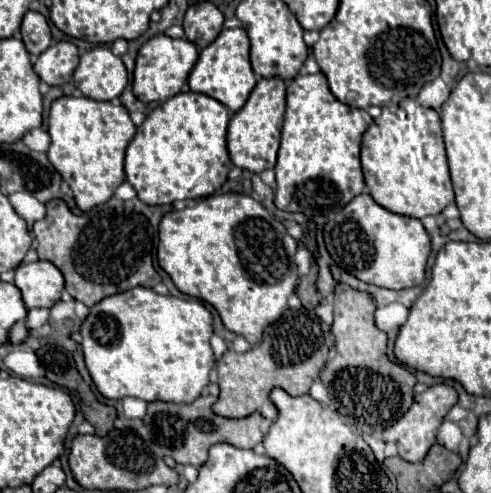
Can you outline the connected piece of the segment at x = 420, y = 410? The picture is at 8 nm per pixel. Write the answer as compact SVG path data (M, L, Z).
M437 384L427 388L423 394L415 396L413 408L409 408L409 412L405 416L401 416L401 420L397 420L397 424L389 426L383 432L383 440L385 442L393 442L397 444L399 456L407 462L421 462L425 458L425 454L429 452L429 448L435 444L437 438L437 430L445 418L445 414L457 404L457 390L453 386L447 384Z

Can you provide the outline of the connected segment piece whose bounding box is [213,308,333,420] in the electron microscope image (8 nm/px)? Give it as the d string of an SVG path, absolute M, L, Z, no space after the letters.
M285 310L275 324L265 328L261 344L243 354L227 350L217 362L217 384L221 388L221 394L213 406L213 412L225 418L245 418L253 412L261 412L265 418L275 420L277 408L271 402L269 392L279 386L291 396L307 394L311 382L327 362L331 346L331 326L327 326L315 314L315 310Z

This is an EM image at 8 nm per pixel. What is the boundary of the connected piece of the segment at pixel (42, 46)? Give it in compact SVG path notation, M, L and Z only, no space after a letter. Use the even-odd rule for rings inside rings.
M29 10L21 24L21 38L31 54L39 56L41 52L45 52L51 46L51 30L45 16Z

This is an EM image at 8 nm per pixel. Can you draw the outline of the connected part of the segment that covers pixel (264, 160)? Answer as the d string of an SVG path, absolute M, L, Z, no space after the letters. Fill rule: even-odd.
M261 78L253 88L247 104L231 116L227 148L235 166L249 170L253 174L263 172L265 168L275 168L281 126L285 114L285 82L283 78Z

